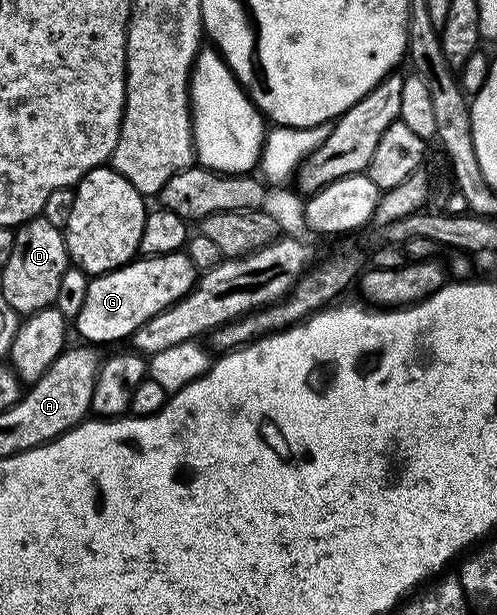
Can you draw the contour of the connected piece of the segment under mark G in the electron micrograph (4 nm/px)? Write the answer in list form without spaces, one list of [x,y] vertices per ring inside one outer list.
[[[185,251],[135,258],[115,272],[93,277],[87,286],[87,297],[76,319],[83,341],[91,345],[110,344],[113,340],[125,341],[148,318],[160,314],[176,301],[183,300],[196,283],[196,269]]]

